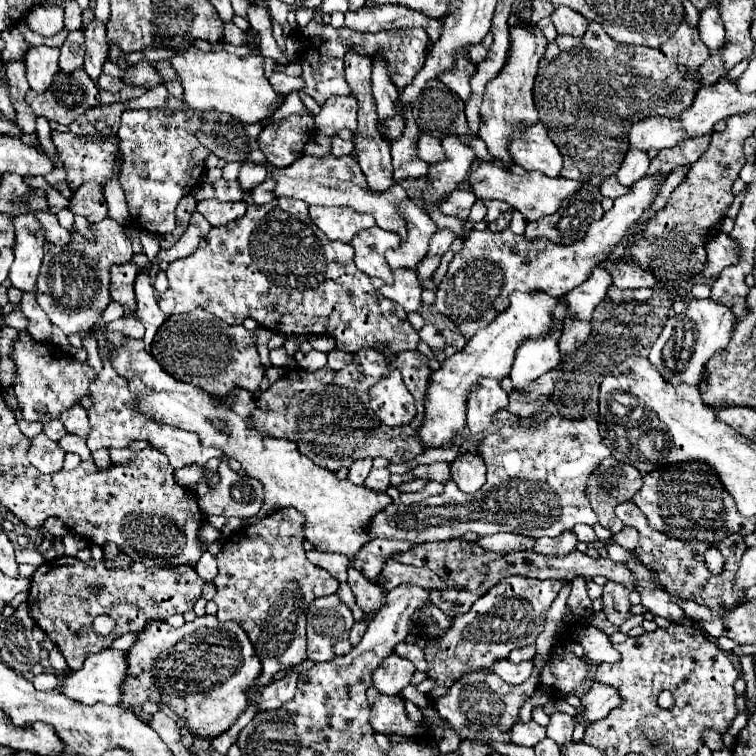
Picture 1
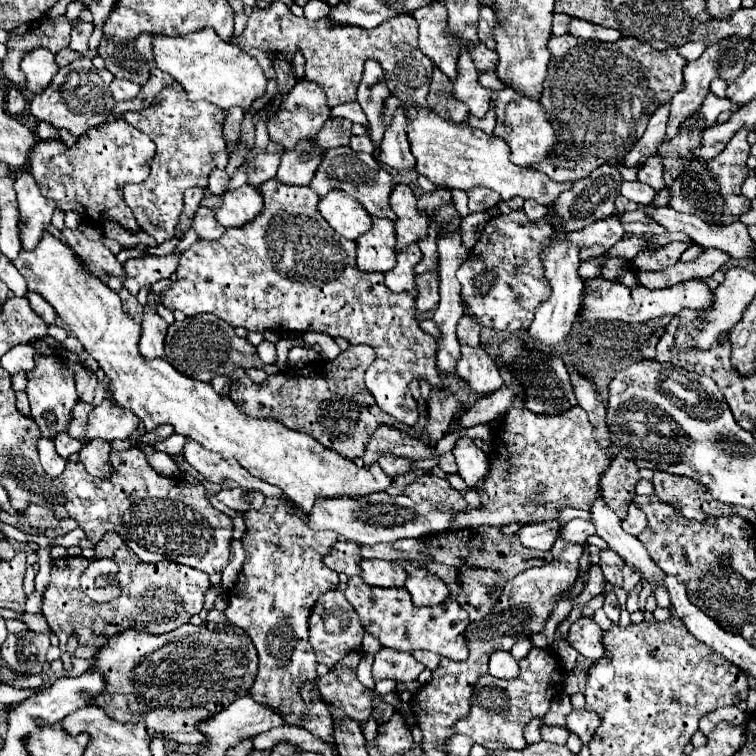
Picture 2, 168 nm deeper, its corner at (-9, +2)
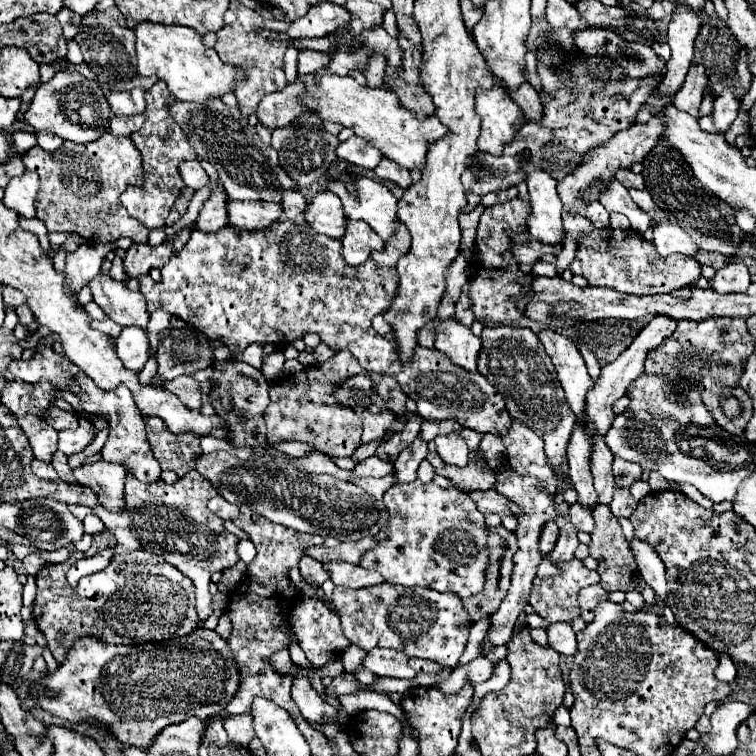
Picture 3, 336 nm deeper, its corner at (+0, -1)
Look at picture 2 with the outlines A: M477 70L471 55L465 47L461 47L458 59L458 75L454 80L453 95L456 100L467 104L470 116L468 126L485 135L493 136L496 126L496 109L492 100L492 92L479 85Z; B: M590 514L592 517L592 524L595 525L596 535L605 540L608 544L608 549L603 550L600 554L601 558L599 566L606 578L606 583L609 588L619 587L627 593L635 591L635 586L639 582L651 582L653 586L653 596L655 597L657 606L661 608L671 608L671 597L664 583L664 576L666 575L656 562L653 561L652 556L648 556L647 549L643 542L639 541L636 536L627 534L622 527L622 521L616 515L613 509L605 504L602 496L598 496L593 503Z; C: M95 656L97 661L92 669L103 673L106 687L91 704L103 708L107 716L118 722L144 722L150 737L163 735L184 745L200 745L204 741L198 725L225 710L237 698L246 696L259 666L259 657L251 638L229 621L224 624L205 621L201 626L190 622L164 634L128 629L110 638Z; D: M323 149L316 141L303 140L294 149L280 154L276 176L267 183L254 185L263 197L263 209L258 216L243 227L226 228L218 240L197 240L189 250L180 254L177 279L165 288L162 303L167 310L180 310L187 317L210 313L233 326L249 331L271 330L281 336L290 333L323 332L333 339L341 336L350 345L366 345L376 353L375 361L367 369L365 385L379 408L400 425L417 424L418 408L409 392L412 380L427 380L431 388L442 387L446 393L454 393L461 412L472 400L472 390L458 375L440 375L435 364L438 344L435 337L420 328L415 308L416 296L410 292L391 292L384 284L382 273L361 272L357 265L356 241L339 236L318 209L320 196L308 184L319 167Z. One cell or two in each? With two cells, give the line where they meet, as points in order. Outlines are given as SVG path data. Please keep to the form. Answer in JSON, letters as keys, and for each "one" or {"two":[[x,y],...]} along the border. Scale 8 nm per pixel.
{"A":{"two":[[491,99],[484,115],[470,115]]},"B":{"two":[[608,549],[612,549],[634,569],[640,575],[640,581]]},"C":"one","D":{"two":[[274,179],[287,185],[307,185]]}}

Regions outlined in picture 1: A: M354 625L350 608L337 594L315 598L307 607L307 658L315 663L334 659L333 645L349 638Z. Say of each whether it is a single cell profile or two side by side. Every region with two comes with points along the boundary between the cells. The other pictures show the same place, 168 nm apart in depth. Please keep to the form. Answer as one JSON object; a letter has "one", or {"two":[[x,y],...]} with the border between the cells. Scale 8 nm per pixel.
{"A":"one"}

